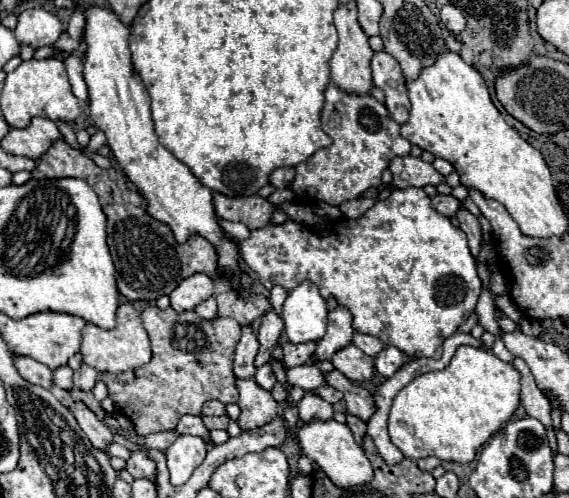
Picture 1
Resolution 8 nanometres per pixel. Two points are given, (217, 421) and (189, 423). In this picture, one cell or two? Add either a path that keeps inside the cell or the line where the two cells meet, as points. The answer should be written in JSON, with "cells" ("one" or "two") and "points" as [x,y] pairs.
{"cells":"two","points":[[201,415],[202,422],[204,423],[204,426],[208,428],[209,431]]}

